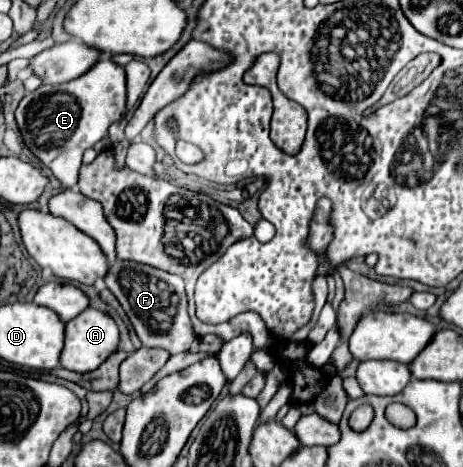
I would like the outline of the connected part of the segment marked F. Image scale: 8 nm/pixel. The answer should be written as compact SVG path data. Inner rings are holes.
M115 260L105 278L107 288L115 294L125 314L129 316L139 340L147 348L161 348L169 354L185 352L197 338L187 314L187 296L183 280L177 274L149 268L137 262Z

